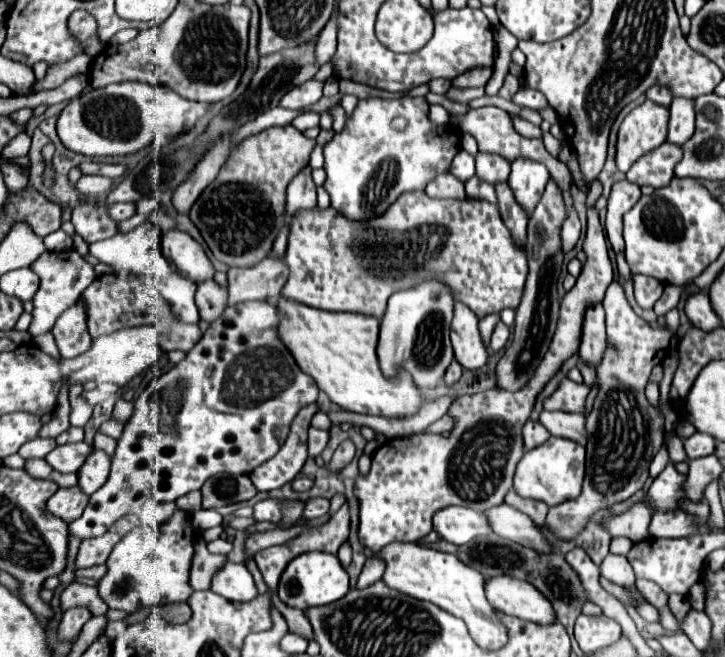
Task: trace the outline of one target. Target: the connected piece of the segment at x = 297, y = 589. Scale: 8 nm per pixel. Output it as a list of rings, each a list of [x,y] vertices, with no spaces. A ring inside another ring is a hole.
[[[305,552],[289,562],[285,572],[281,574],[277,594],[283,604],[299,610],[307,610],[313,606],[325,606],[335,600],[341,600],[349,592],[349,576],[345,568],[339,564],[337,556],[325,552]]]

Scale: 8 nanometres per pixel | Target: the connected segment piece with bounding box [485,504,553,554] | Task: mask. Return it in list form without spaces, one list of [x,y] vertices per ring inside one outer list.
[[[501,504],[485,514],[489,516],[491,528],[497,536],[513,540],[525,548],[533,548],[535,552],[545,552],[545,554],[553,552],[553,546],[547,540],[543,528],[537,528],[537,524],[533,524],[533,520],[523,512],[507,504]]]

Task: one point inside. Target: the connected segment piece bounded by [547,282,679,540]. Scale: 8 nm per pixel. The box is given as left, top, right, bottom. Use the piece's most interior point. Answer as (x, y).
(624, 432)

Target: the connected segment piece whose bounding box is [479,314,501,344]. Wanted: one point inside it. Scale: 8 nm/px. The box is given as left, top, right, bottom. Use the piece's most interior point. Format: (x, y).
(487, 325)

